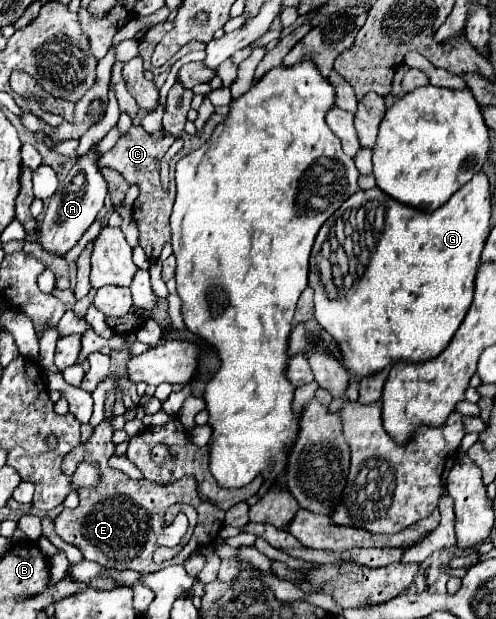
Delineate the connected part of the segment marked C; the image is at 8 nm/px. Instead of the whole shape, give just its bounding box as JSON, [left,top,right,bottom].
[98,126,176,260]

